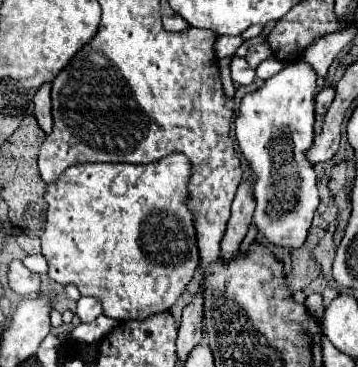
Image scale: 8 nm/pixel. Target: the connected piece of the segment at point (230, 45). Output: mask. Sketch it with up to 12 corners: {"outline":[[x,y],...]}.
{"outline":[[218,37],[216,57],[224,59],[236,53],[242,37]]}

